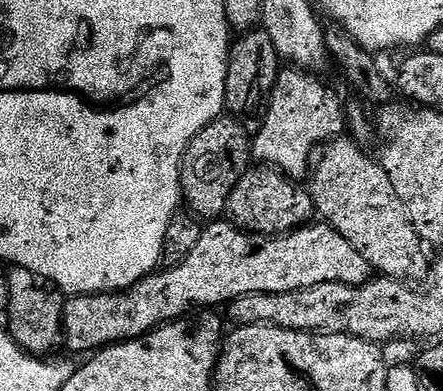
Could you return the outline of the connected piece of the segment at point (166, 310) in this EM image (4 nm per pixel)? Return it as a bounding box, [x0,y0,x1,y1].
[63,220,371,356]

